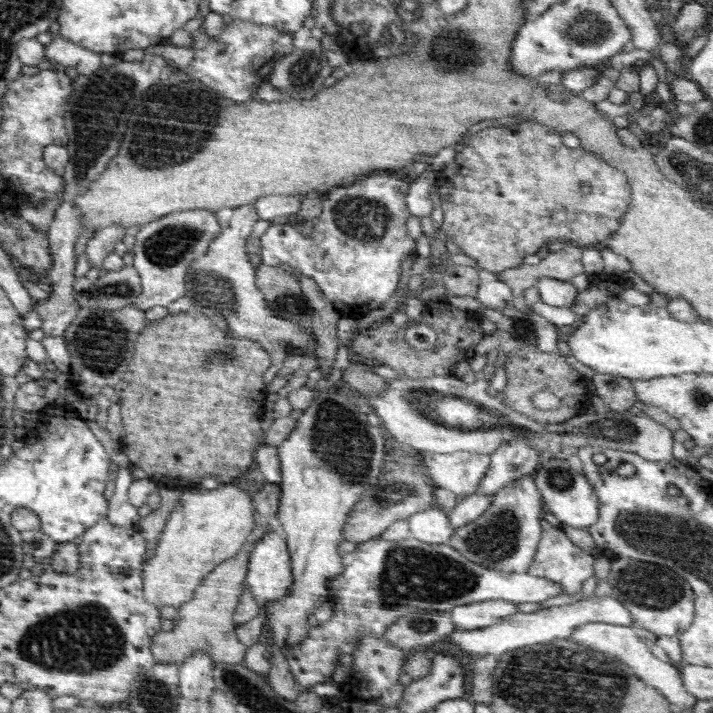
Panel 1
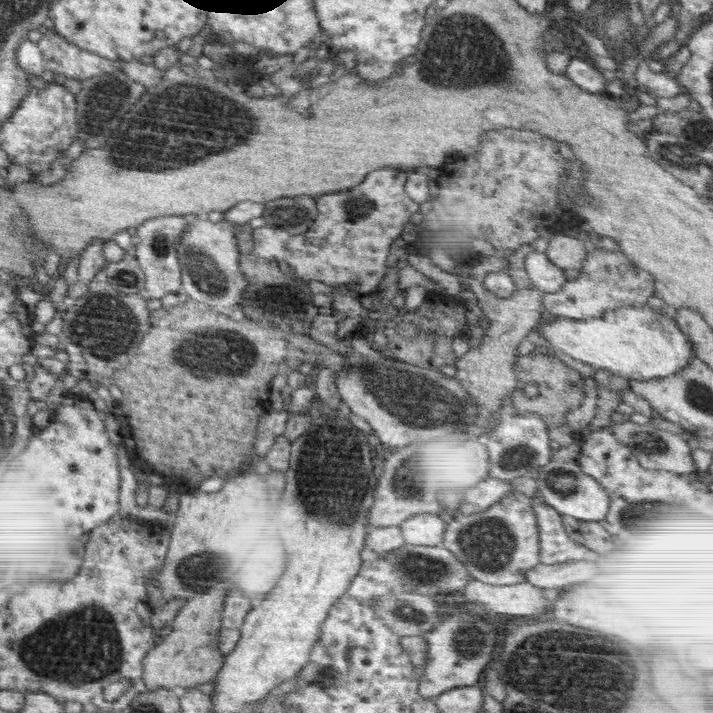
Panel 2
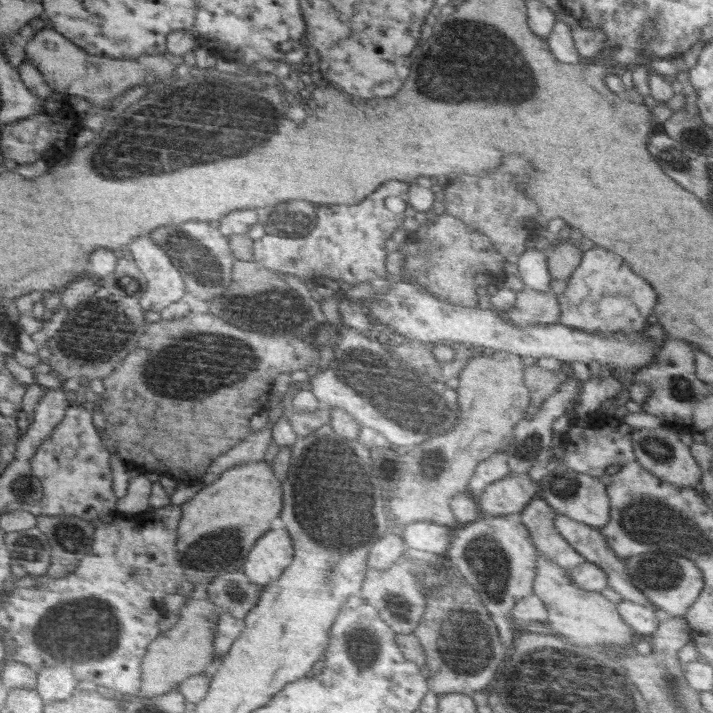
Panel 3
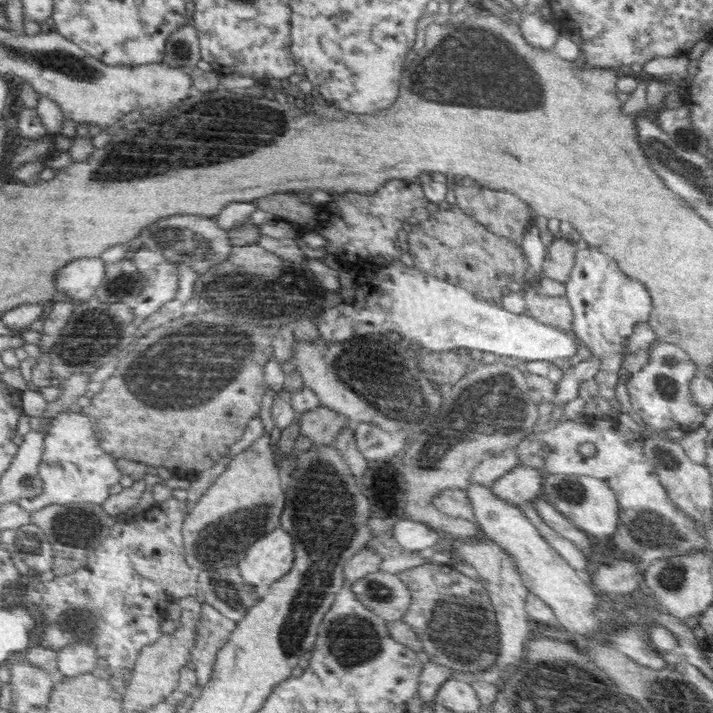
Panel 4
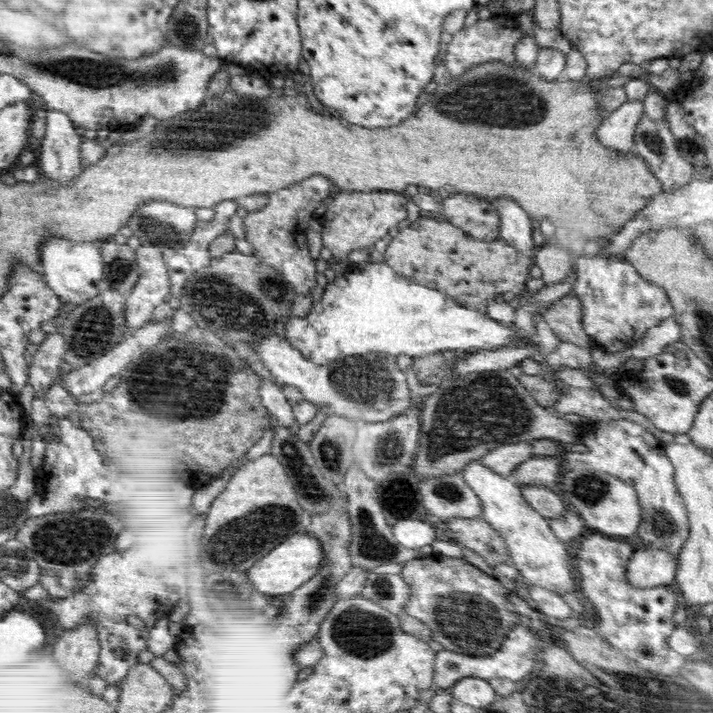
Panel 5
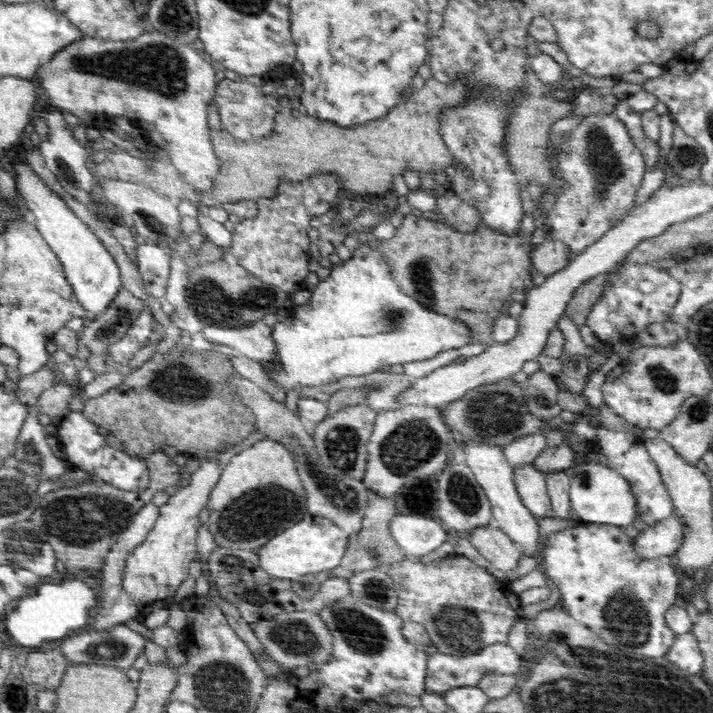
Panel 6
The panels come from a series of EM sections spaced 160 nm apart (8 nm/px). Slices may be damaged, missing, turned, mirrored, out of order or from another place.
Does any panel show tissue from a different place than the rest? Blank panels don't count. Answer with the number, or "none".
none

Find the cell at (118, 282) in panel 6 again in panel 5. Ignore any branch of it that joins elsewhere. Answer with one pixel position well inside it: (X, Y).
(75, 270)

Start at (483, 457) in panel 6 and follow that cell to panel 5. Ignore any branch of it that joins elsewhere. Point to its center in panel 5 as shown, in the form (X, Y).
(543, 560)

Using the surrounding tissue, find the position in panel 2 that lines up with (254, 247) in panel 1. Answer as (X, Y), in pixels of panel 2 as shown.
(249, 239)

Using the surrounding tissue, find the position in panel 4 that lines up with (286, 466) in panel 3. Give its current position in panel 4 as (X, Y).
(279, 468)

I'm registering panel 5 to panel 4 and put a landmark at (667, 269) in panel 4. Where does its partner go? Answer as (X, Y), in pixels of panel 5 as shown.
(674, 278)

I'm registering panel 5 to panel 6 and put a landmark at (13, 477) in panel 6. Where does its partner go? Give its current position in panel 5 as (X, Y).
(5, 494)

